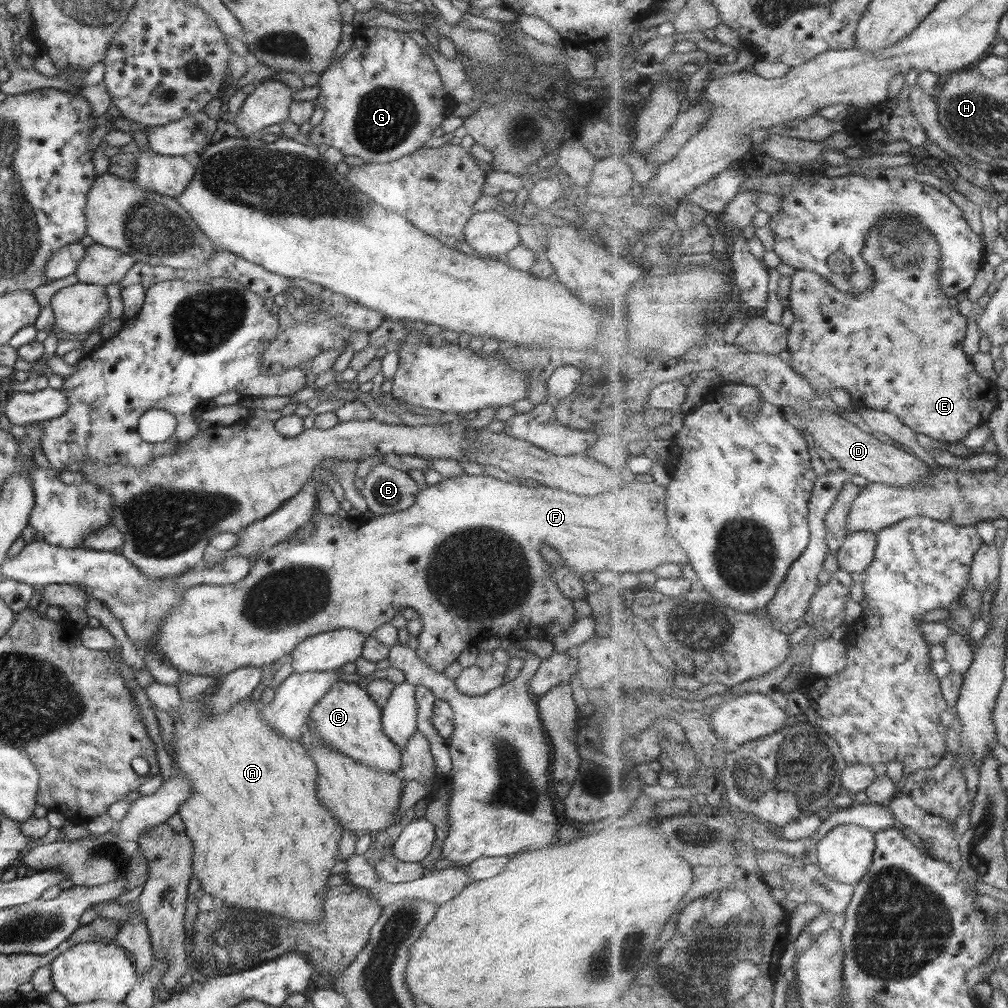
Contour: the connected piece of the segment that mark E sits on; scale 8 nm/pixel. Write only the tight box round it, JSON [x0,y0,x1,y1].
[788,220,999,458]

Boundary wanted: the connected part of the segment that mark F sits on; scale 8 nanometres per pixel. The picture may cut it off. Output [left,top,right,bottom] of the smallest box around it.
[149,472,691,677]

